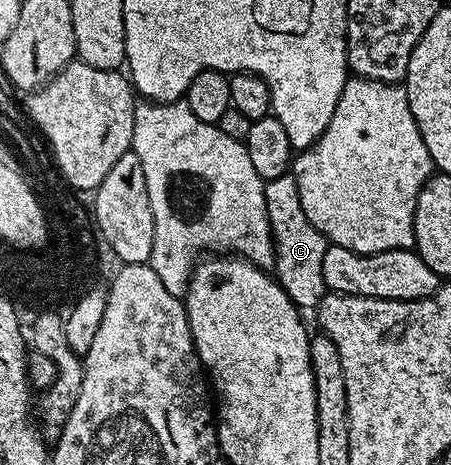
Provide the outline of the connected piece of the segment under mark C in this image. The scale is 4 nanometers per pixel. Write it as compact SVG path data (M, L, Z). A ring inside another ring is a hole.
M288 173L276 179L266 180L263 188L265 209L269 213L269 225L275 238L274 278L278 279L296 307L318 308L323 296L328 294L325 273L321 273L321 265L325 262L325 249L329 246L327 238L317 229L313 229L313 221L305 217L305 209L301 209L301 193L297 193L294 174Z

